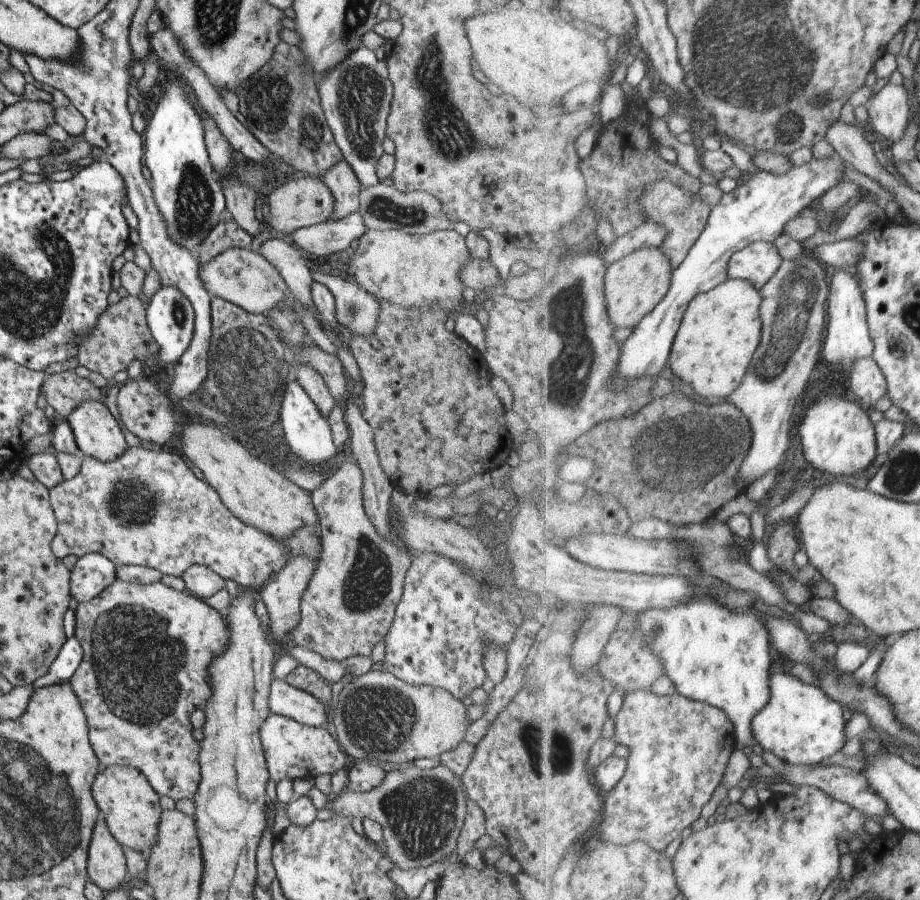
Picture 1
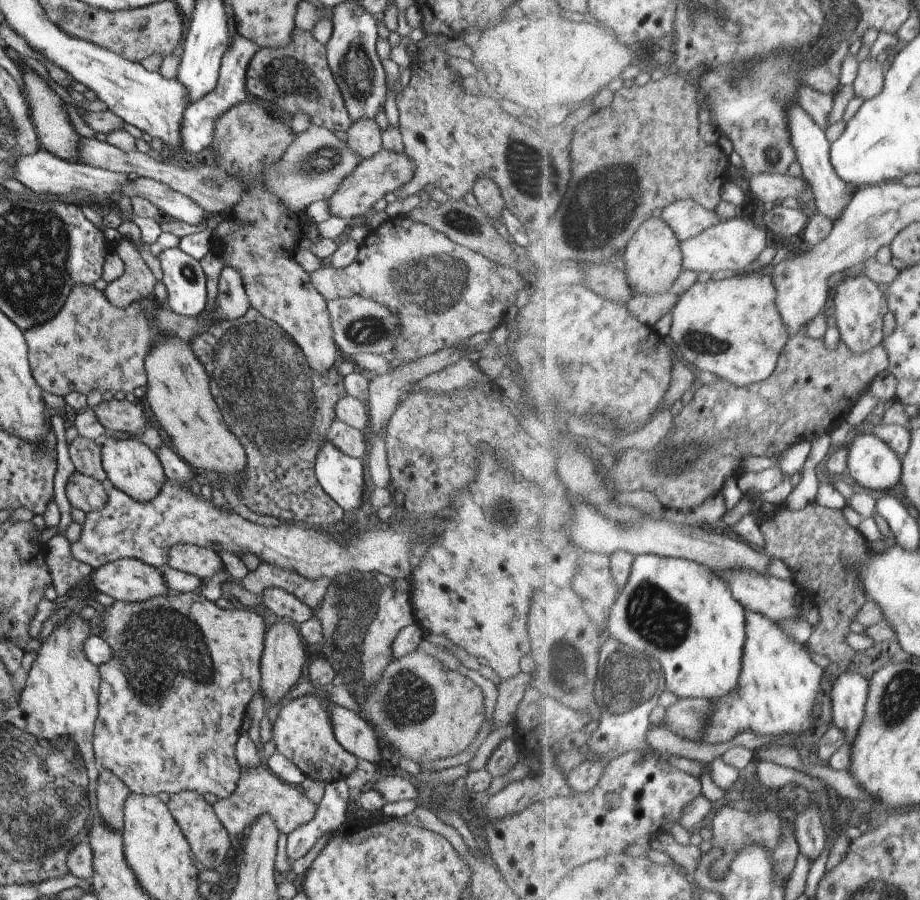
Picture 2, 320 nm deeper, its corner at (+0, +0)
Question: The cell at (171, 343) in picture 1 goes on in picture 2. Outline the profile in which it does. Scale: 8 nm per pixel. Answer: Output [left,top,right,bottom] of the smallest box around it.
[157,247,206,317]

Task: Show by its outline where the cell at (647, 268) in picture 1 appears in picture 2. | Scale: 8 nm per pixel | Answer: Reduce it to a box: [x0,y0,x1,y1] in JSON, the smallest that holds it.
[620,216,685,295]

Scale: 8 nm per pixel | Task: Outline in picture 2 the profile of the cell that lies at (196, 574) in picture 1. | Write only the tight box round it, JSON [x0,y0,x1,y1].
[165,543,223,581]

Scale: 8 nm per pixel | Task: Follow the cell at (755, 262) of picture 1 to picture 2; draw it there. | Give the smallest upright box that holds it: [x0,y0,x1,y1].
[680,215,771,276]

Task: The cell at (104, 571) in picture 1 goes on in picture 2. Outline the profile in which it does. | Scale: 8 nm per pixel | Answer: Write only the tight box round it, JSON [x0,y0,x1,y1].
[91,559,169,603]

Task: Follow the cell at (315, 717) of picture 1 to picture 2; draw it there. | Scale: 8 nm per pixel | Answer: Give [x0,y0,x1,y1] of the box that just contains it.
[330,704,382,765]

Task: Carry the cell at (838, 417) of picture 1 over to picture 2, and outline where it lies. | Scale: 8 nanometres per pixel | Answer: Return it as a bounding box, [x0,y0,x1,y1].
[848,433,904,490]

